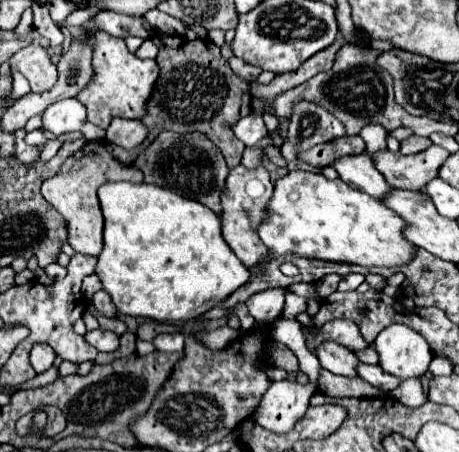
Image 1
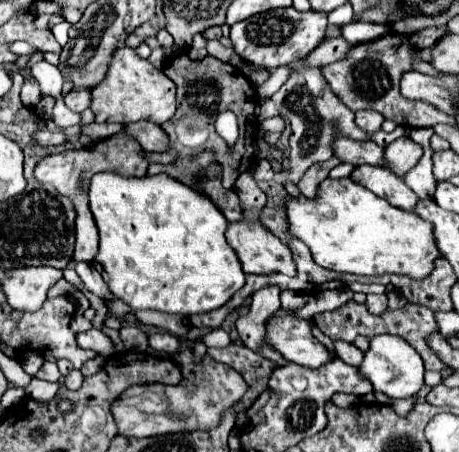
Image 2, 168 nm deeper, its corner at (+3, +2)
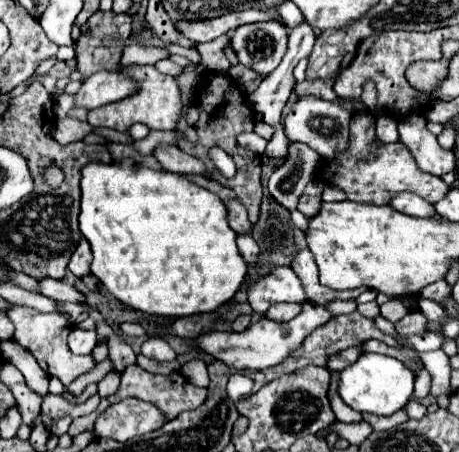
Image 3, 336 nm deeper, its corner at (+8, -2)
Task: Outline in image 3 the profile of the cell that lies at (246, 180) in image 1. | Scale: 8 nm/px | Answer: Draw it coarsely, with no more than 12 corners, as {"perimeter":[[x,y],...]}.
{"perimeter":[[272,267],[248,287],[260,315],[272,303],[304,303],[302,283],[290,267]]}

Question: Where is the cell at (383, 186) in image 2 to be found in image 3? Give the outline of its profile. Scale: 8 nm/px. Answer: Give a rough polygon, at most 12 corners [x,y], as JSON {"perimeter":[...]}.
{"perimeter":[[396,193],[390,207],[412,217],[432,217],[434,207],[416,193]]}

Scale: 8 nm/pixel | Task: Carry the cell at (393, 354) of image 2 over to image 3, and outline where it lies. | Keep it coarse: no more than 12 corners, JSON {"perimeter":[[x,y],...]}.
{"perimeter":[[364,353],[340,373],[356,411],[392,415],[412,399],[414,373]]}

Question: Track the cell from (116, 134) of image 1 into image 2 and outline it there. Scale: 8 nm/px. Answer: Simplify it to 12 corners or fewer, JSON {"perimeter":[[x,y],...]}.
{"perimeter":[[137,121],[125,133],[137,137],[145,151],[169,149],[167,133],[151,123]]}

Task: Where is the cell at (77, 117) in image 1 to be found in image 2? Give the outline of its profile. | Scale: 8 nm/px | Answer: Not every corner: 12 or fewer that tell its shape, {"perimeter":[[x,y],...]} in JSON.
{"perimeter":[[75,87],[63,101],[81,113],[91,103],[91,87]]}

